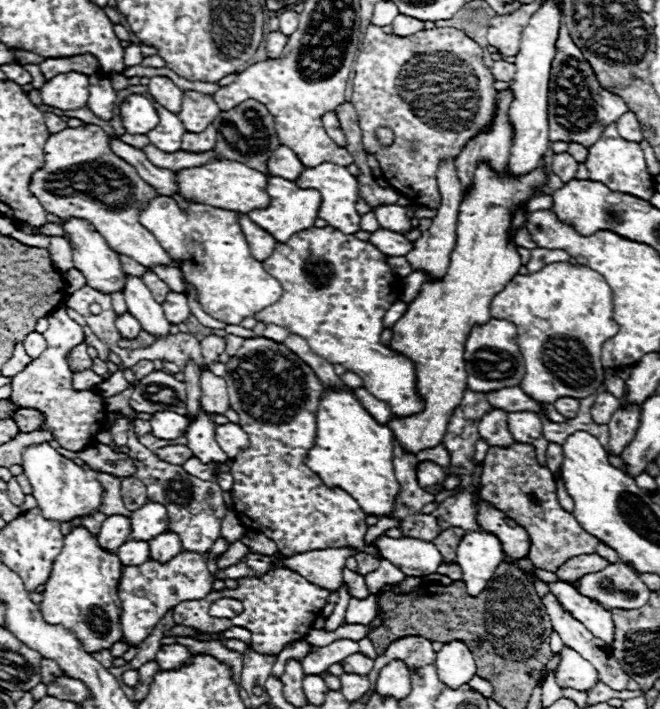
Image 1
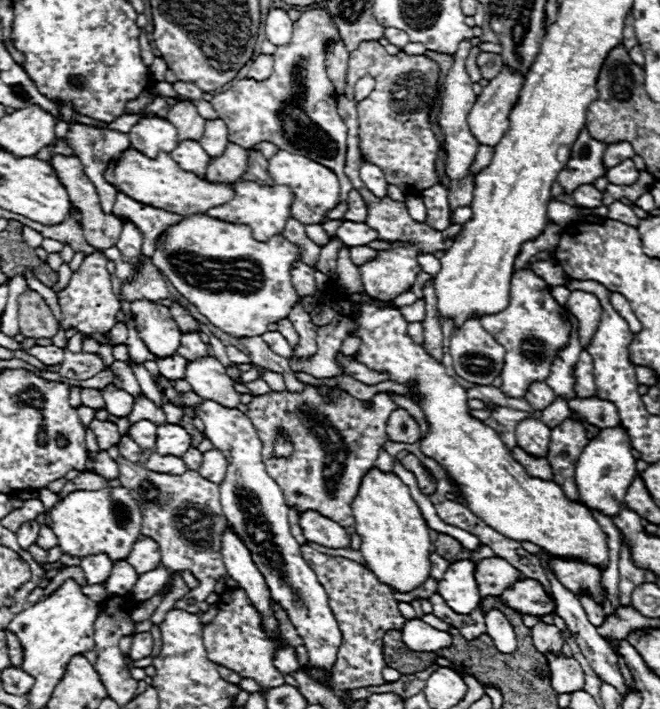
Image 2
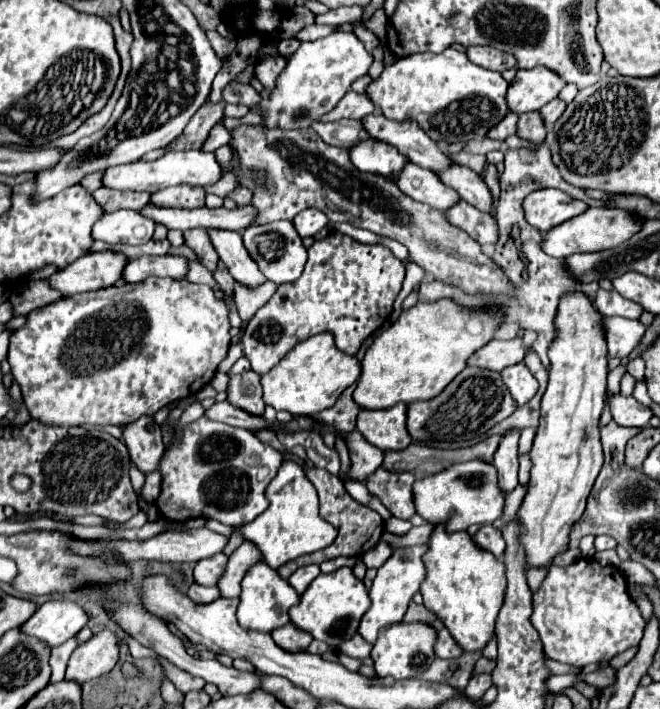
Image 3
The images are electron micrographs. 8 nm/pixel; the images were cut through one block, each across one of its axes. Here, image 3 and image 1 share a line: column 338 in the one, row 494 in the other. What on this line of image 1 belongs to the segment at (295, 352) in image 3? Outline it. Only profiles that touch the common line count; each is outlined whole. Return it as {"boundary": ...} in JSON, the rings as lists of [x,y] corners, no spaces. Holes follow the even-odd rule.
{"boundary":[[[326,388],[326,394],[318,406],[318,430],[314,446],[306,456],[306,464],[312,472],[318,472],[326,484],[338,484],[346,488],[366,514],[388,516],[394,510],[394,498],[400,484],[396,482],[392,468],[394,436],[384,424],[378,424],[370,412],[358,402],[350,390]]]}

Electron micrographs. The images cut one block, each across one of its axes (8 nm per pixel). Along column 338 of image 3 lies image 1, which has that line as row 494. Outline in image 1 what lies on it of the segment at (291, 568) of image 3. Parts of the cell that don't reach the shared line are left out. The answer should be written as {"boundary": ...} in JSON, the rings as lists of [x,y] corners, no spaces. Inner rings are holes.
{"boundary":[[[512,444],[508,448],[498,448],[492,446],[484,458],[484,470],[480,474],[482,478],[482,490],[476,492],[478,498],[494,504],[494,508],[502,510],[506,516],[510,516],[516,524],[522,524],[522,528],[526,528],[528,536],[530,536],[530,560],[534,566],[546,570],[546,572],[556,572],[566,560],[574,558],[574,556],[582,556],[582,554],[590,554],[596,552],[598,546],[598,538],[588,534],[570,512],[564,512],[558,504],[558,496],[556,496],[556,482],[552,472],[546,466],[540,466],[536,462],[536,450],[530,444]],[[530,496],[536,498],[536,502],[530,500]]]}

